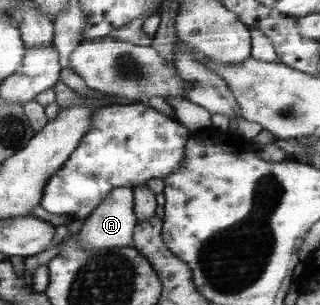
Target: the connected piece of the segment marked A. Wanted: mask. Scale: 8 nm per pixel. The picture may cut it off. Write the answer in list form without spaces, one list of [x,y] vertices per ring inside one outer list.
[[[113,188],[104,201],[87,214],[77,234],[81,248],[131,246],[132,232],[137,221],[132,189]]]

